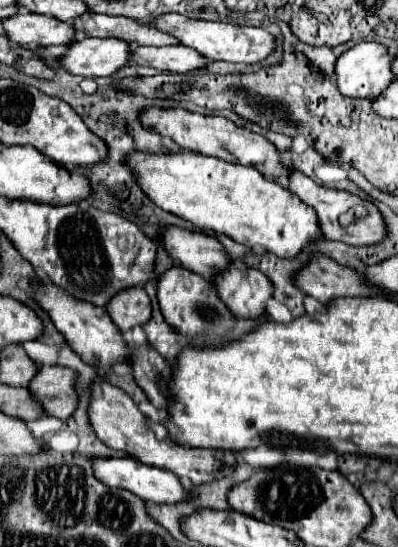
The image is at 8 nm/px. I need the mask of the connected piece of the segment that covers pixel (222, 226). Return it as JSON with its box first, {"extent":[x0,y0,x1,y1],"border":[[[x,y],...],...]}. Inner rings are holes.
{"extent":[123,150,319,258],"border":[[[131,150],[123,164],[153,204],[191,222],[199,230],[209,228],[247,248],[267,250],[281,258],[295,258],[307,242],[319,238],[315,210],[299,202],[279,182],[263,178],[251,166],[193,152],[153,154],[145,150]]]}

